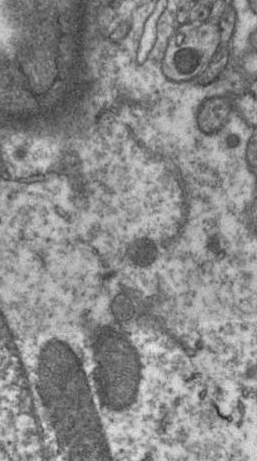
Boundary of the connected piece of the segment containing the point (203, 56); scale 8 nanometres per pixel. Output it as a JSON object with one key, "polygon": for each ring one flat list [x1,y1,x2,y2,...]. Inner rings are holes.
{"polygon":[[204,21,186,22,178,27,170,38,162,63,164,75,172,81,184,82,193,80,209,64,220,47,219,24]]}

